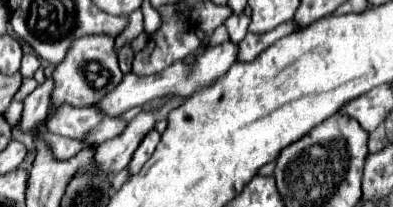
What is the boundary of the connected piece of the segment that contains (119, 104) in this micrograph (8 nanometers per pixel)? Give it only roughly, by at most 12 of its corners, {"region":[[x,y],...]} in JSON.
{"region":[[235,42],[209,46],[161,74],[125,74],[99,102],[109,116],[171,94],[189,98],[237,62]]}

